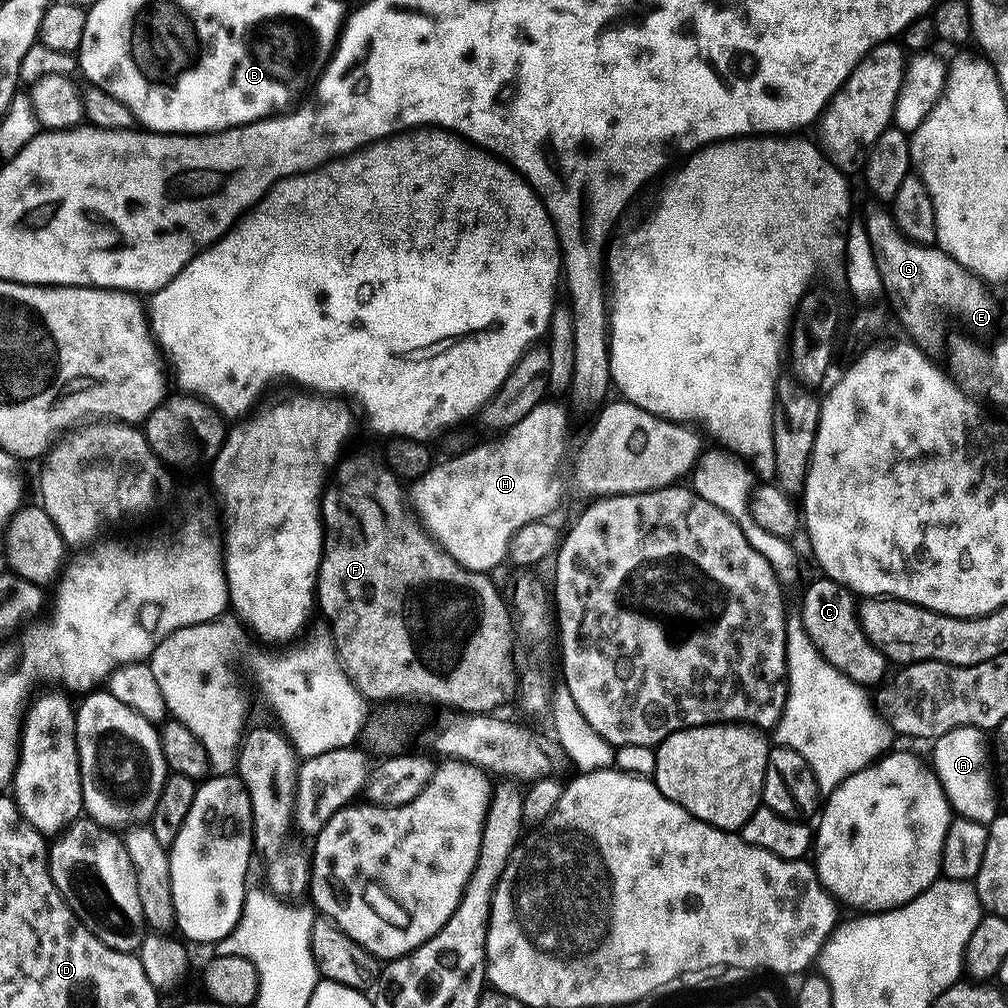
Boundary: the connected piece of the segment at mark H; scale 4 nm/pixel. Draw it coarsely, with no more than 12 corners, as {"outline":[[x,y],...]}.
{"outline":[[541,400],[433,463],[410,504],[472,572],[560,504],[568,412]]}

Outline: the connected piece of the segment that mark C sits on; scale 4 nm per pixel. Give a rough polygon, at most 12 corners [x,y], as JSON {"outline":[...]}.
{"outline":[[819,579],[798,609],[818,654],[855,684],[890,661],[860,625],[857,597]]}

